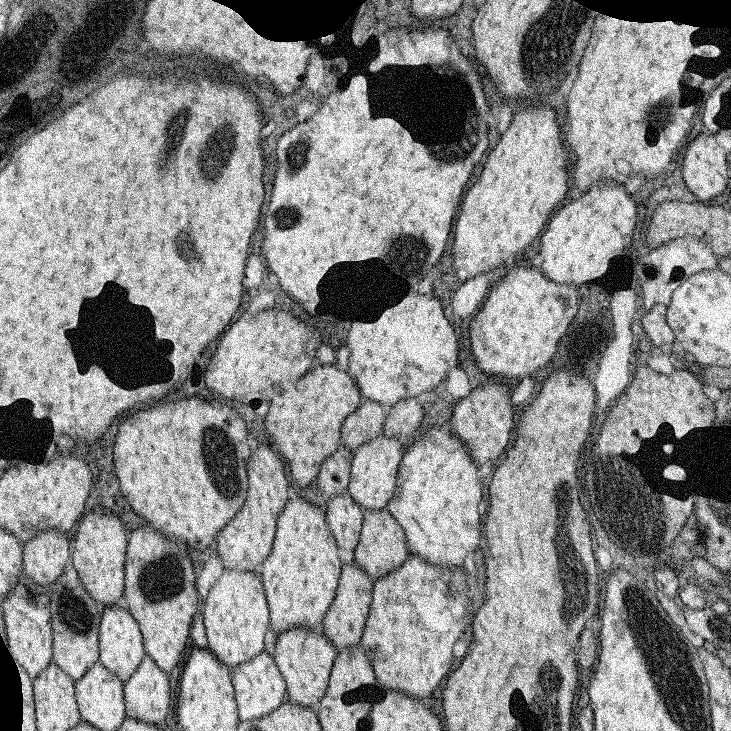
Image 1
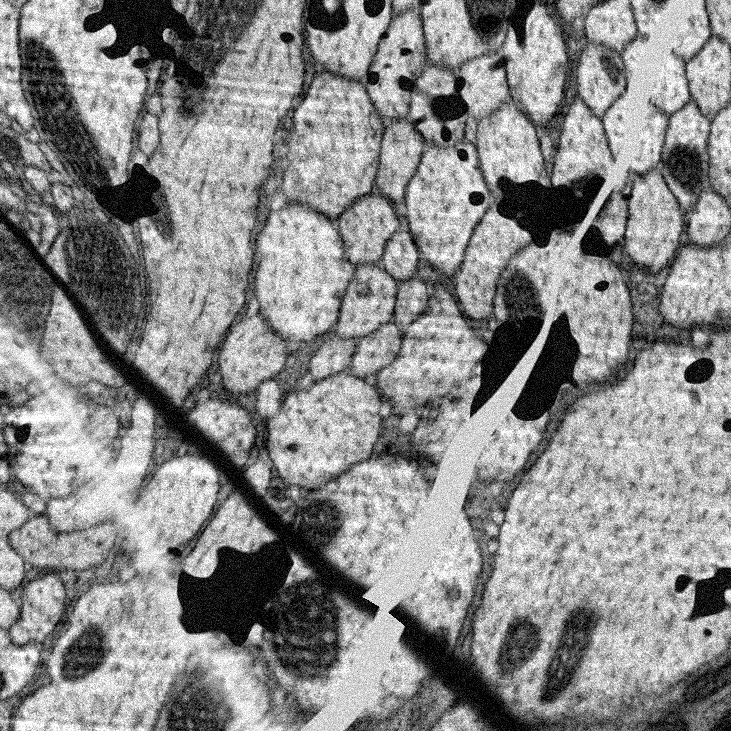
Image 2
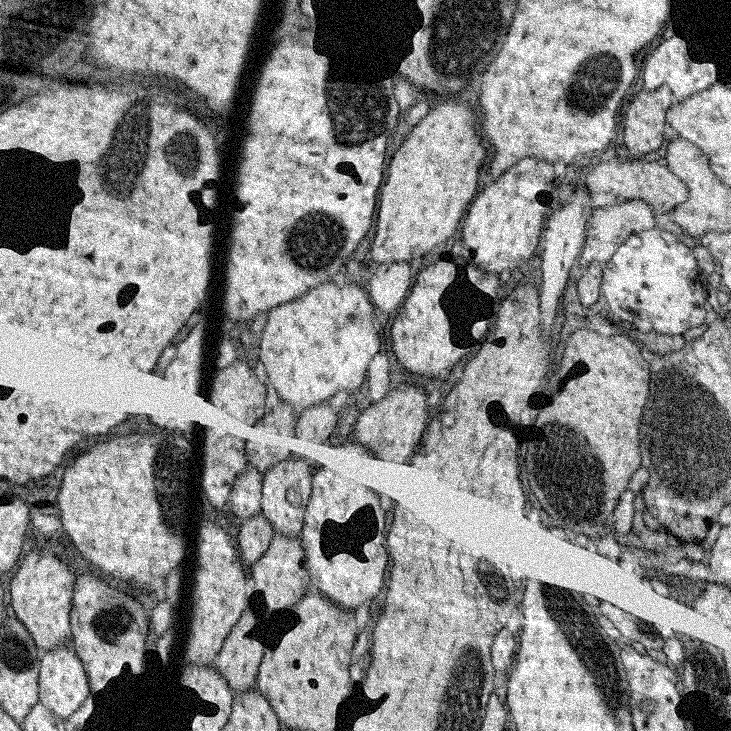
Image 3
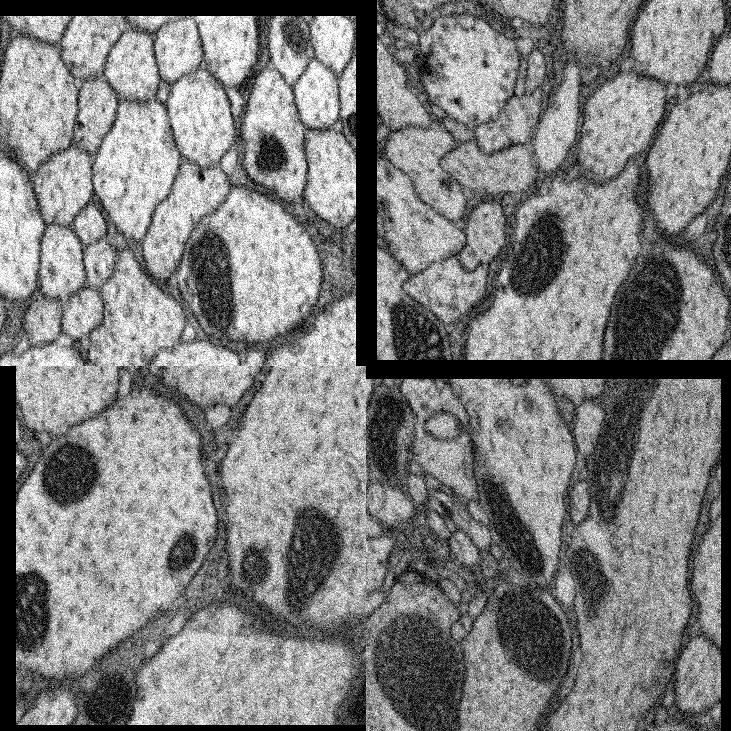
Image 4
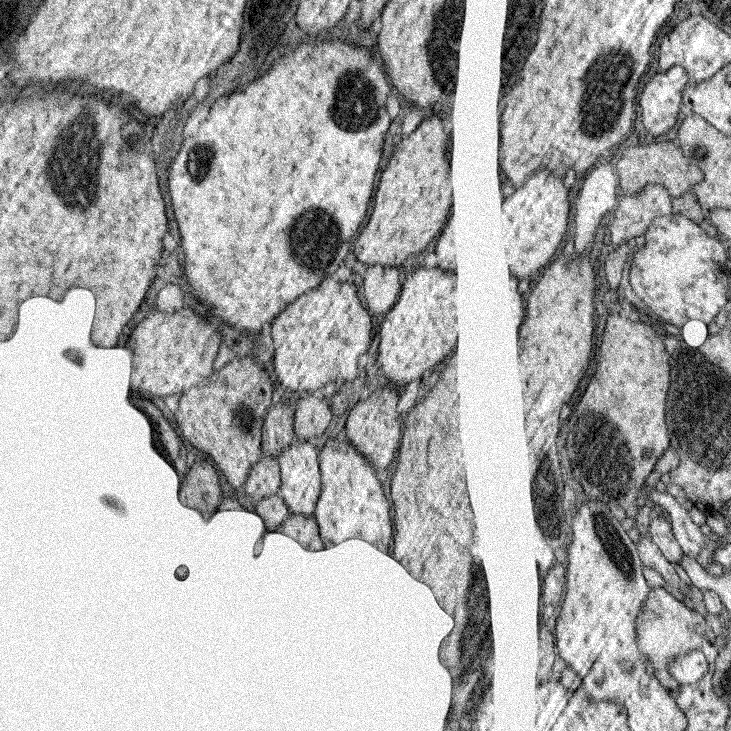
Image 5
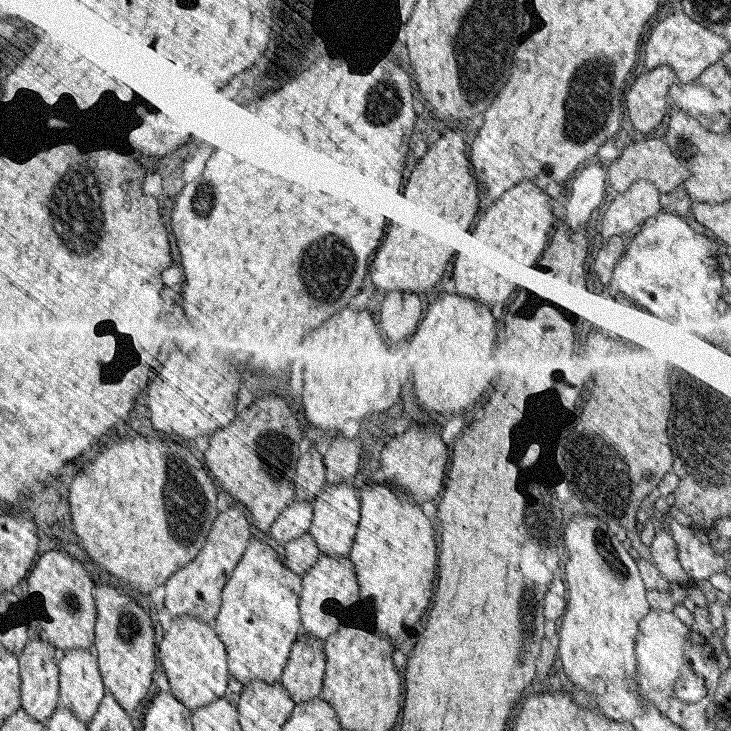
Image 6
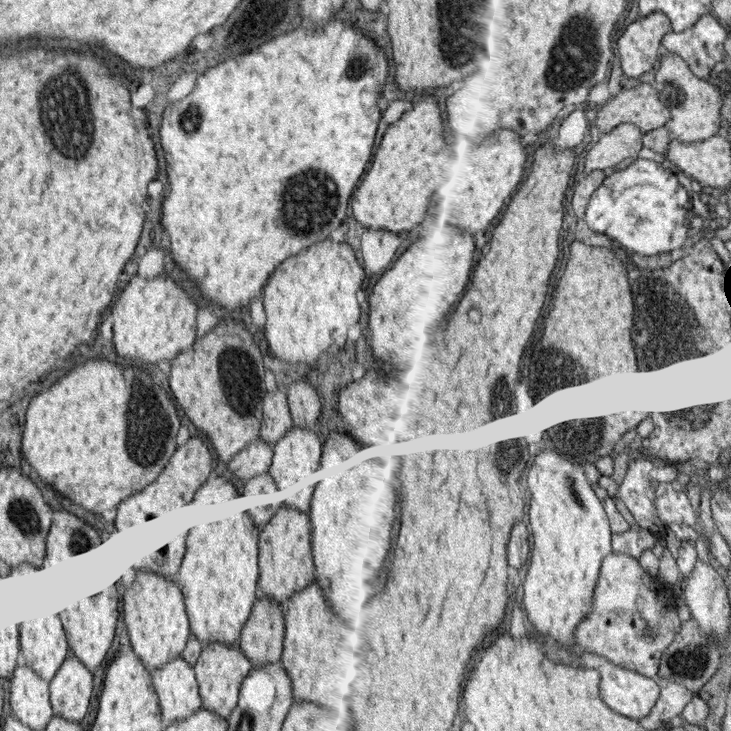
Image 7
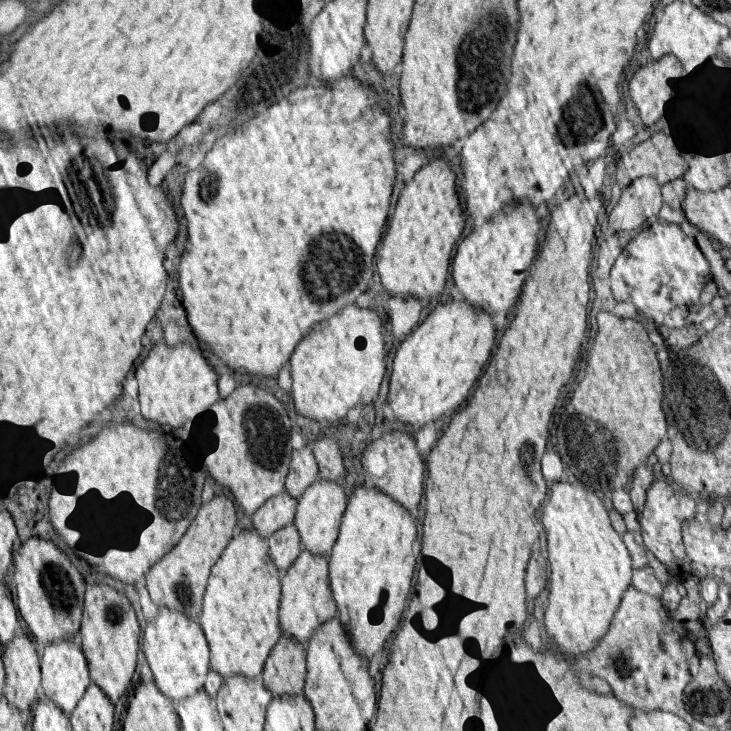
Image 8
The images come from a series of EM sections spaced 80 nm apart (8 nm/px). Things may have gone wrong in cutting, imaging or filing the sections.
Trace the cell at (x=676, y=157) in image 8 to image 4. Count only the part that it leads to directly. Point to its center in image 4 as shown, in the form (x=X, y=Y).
(x=511, y=170)

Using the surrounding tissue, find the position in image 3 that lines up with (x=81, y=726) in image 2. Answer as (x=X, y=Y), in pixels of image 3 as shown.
(x=594, y=9)

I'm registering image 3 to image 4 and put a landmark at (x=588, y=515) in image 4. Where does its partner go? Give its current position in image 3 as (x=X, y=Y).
(x=494, y=634)

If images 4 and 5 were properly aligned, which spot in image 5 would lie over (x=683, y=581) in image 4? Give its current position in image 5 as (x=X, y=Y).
(x=398, y=509)

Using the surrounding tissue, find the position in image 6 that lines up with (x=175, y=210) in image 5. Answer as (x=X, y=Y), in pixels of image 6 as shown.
(x=180, y=241)

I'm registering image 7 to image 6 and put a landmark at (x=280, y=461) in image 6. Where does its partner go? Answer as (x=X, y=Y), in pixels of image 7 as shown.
(x=243, y=380)

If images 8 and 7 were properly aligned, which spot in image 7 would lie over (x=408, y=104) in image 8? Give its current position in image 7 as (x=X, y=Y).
(x=392, y=59)

